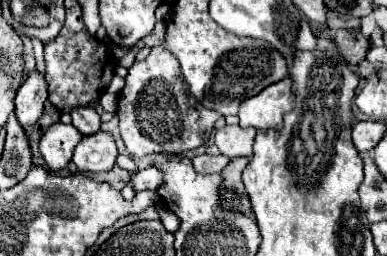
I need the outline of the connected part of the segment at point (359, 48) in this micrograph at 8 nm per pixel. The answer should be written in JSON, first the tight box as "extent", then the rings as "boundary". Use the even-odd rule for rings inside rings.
{"extent":[332,30,370,64],"boundary":[[[348,30],[332,32],[332,42],[338,46],[340,54],[346,58],[348,64],[360,64],[370,48],[368,40],[360,32],[348,32]]]}

